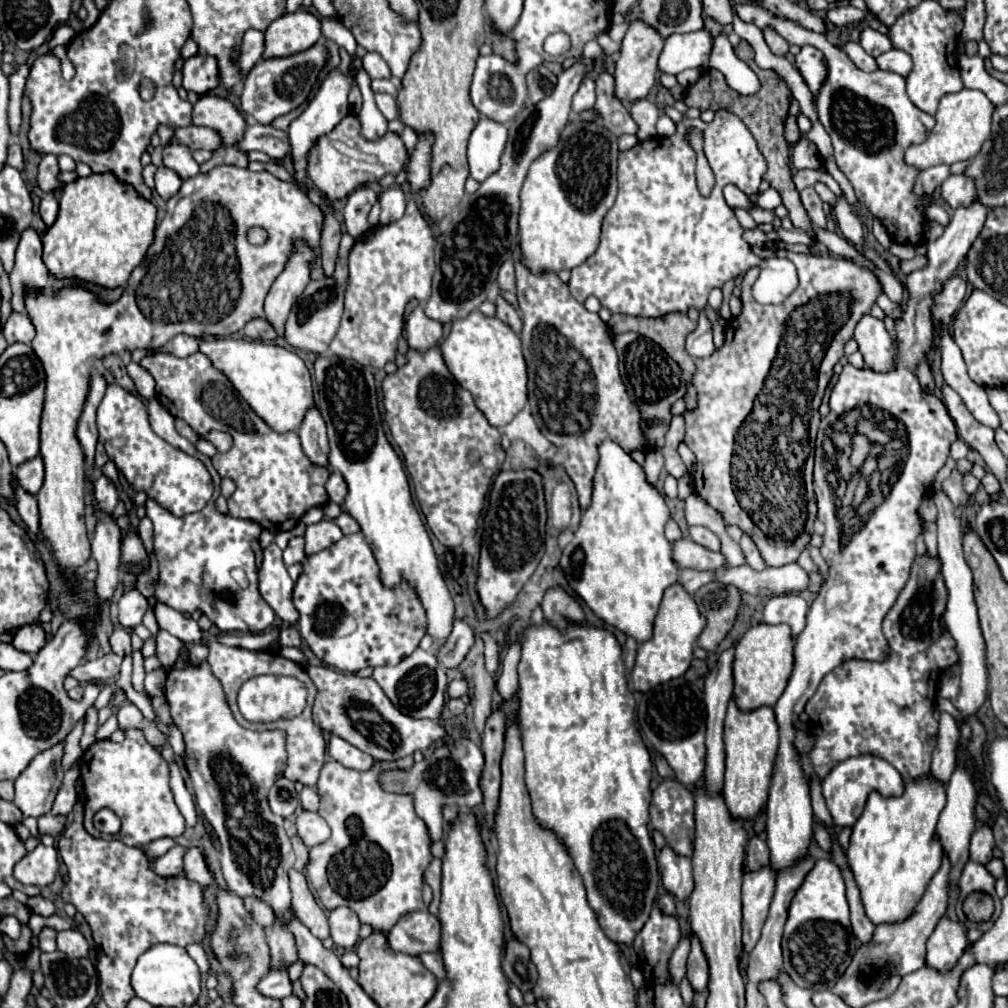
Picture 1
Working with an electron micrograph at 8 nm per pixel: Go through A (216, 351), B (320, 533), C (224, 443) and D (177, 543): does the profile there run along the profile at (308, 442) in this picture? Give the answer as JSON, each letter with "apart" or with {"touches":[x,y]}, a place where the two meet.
{"A":{"touches":[303,417]},"B":"apart","C":"apart","D":"apart"}

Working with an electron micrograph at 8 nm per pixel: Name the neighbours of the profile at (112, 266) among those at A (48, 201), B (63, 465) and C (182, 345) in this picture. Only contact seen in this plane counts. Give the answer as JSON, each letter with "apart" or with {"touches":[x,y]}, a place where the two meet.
{"A":{"touches":[56,216]},"B":{"touches":[144,257]},"C":"apart"}

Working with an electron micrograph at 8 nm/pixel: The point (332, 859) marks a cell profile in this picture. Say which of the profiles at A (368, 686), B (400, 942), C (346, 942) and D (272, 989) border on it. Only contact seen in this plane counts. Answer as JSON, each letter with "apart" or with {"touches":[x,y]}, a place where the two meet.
{"A":{"touches":[395,759]},"B":{"touches":[402,916]},"C":{"touches":[350,909]},"D":"apart"}

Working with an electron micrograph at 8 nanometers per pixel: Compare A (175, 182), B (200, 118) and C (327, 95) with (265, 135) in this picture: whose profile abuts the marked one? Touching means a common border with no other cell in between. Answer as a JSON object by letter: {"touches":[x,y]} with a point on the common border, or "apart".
{"A":"apart","B":{"touches":[242,134]},"C":{"touches":[288,141]}}

